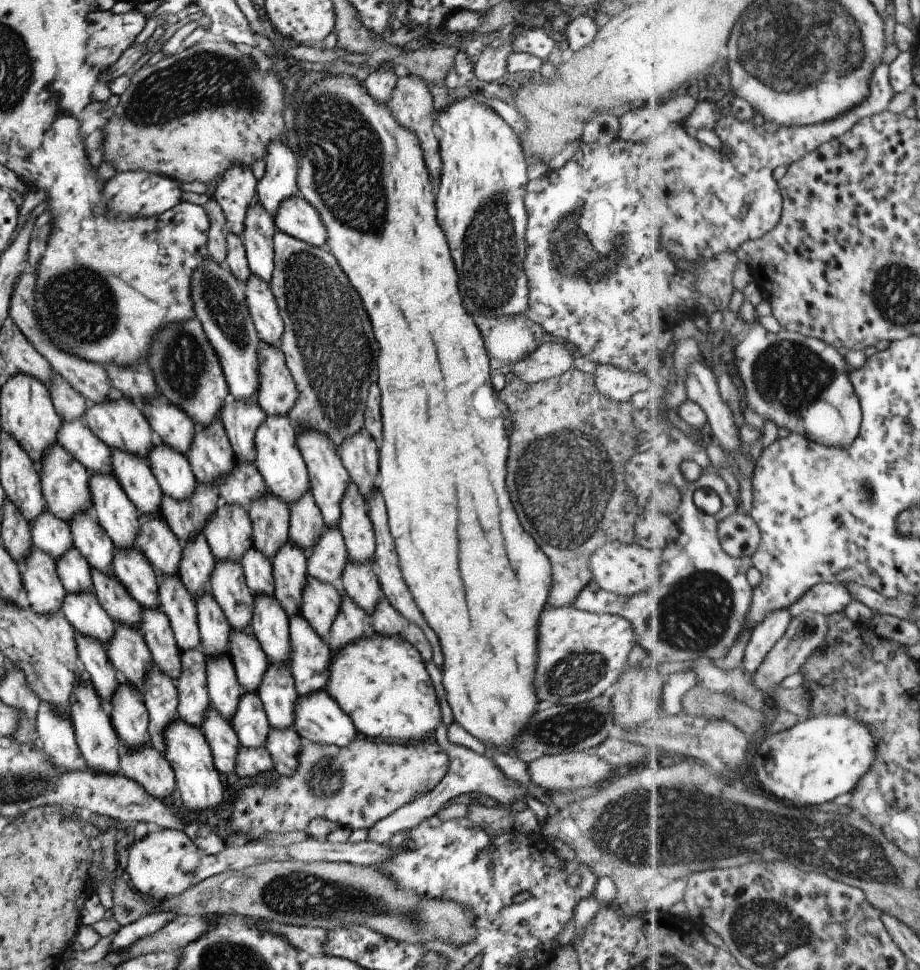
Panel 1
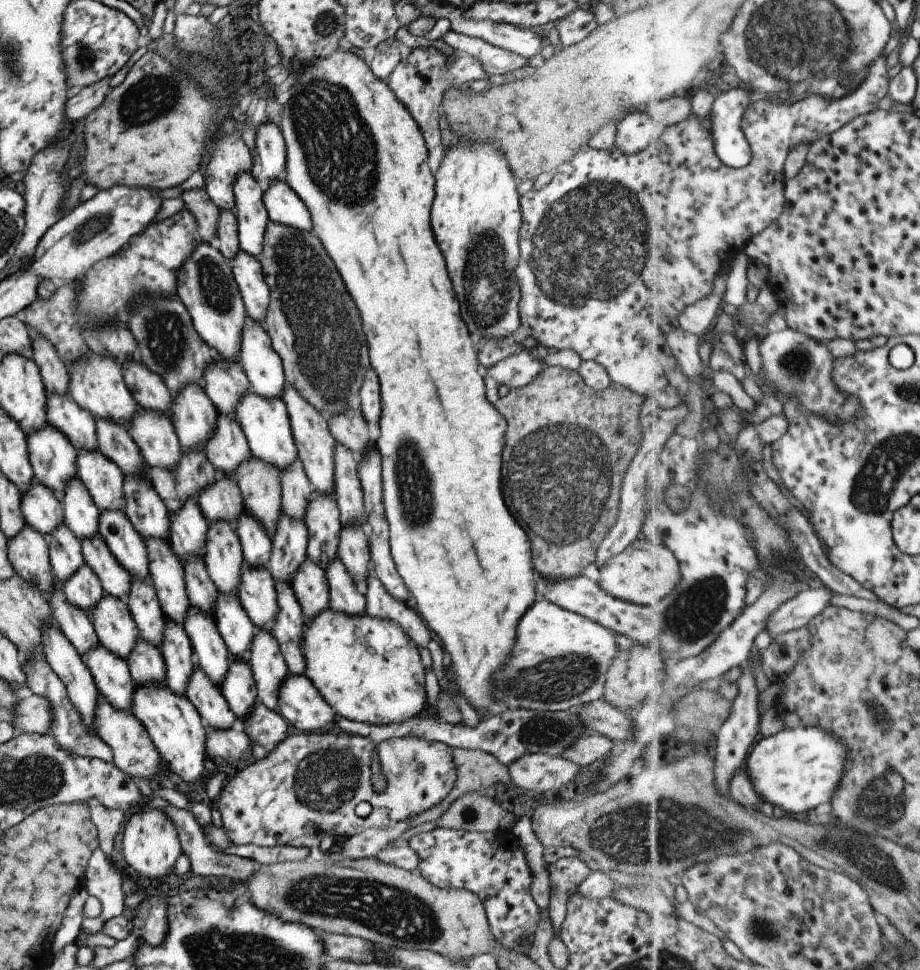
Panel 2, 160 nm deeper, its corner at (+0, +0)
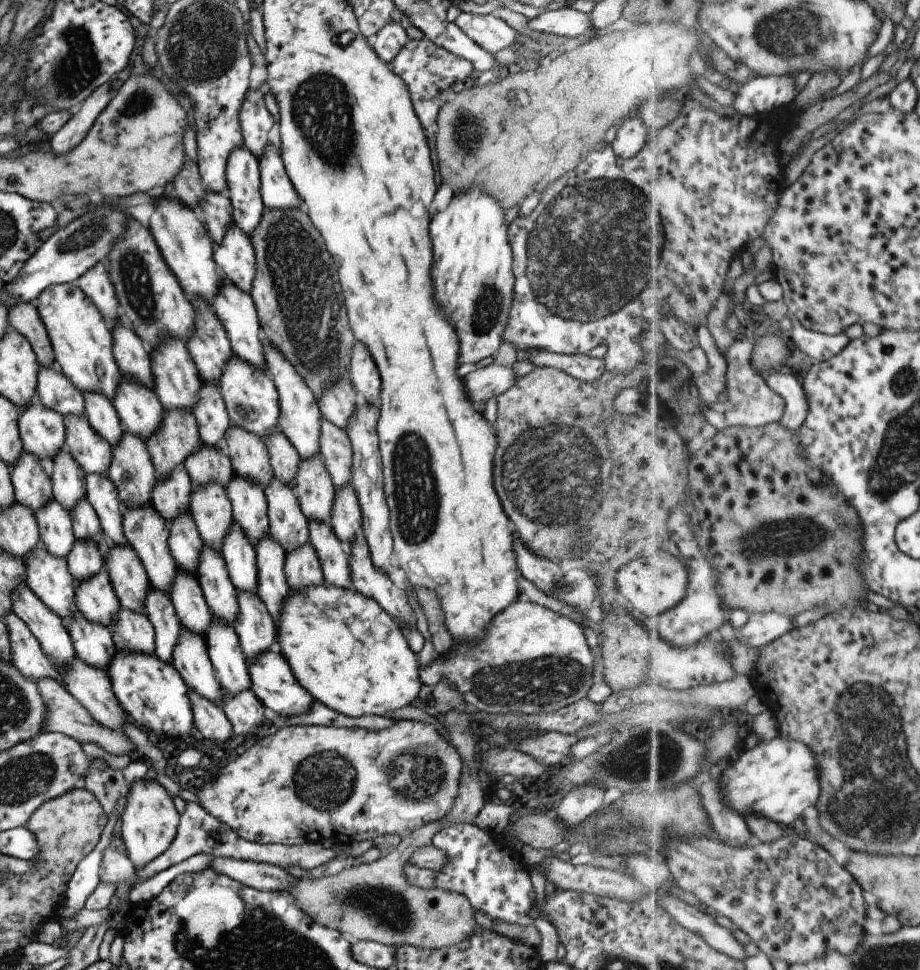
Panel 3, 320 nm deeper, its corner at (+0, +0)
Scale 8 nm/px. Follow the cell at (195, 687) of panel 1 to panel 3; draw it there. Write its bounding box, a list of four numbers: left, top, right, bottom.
[142,587,180,663]

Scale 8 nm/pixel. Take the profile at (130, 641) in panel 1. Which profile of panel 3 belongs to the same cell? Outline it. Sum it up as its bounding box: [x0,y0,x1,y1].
[74,566,121,628]

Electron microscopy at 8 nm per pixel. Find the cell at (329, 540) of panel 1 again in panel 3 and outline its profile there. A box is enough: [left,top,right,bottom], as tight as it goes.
[292,455,334,523]

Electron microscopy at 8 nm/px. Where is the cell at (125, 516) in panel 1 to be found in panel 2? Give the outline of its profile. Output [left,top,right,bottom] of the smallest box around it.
[74,448,124,511]

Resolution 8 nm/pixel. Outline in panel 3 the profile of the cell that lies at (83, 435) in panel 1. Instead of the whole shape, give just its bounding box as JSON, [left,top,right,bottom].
[35,366,83,416]

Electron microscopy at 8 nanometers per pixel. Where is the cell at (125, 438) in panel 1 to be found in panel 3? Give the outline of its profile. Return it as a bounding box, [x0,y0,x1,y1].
[34,283,121,402]

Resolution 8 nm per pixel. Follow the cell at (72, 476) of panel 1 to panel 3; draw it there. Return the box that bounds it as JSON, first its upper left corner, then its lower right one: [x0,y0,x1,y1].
[17,399,64,459]

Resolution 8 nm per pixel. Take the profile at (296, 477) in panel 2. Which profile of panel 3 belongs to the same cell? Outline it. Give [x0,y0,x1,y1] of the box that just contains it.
[262,429,299,486]

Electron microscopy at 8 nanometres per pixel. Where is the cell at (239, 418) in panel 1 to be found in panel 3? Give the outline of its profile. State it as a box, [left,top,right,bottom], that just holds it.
[184,295,232,384]

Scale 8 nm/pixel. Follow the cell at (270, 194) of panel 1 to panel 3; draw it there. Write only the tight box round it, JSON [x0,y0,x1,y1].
[238,87,273,160]

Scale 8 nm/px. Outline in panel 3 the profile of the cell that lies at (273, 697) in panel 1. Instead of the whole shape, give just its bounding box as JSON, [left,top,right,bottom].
[232,590,276,659]

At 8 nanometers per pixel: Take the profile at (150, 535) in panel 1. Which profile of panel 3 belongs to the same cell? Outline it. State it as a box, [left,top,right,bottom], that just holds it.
[106,429,156,507]

